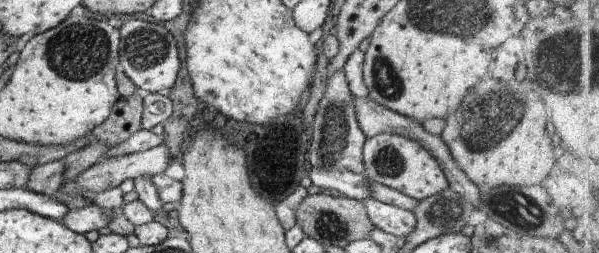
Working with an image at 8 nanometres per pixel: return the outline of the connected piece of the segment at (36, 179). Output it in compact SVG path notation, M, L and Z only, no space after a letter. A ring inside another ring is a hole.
M64 160L39 165L31 170L29 180L24 186L31 192L48 197L56 197L63 186Z

